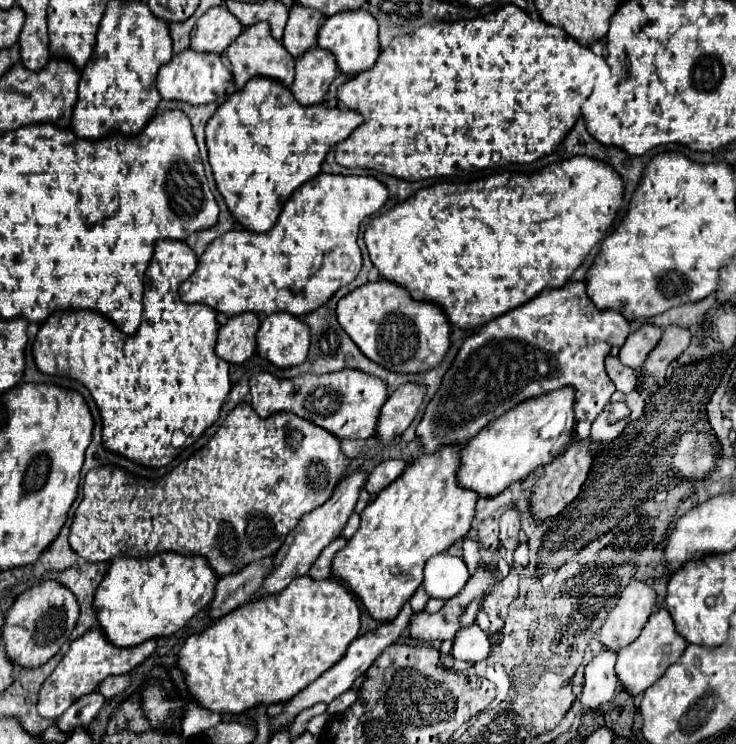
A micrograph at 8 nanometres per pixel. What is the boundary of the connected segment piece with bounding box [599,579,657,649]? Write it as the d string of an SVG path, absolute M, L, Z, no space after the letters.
M633 579L621 591L617 605L609 611L605 625L599 631L601 643L609 649L621 649L633 639L637 639L639 631L653 613L655 603L657 603L655 589L645 581Z

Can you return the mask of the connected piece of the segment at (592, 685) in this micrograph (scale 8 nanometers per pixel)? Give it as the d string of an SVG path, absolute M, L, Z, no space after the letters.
M601 649L601 653L595 655L585 667L585 683L581 693L581 703L585 711L599 709L603 703L613 699L615 687L619 683L615 675L615 661L617 651Z

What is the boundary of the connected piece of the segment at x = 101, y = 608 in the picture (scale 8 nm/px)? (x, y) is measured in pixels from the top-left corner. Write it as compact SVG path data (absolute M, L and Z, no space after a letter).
M165 551L165 555L149 555L149 559L117 557L111 561L107 575L95 593L93 607L97 611L97 619L105 637L113 645L135 647L147 639L179 631L193 615L197 615L211 603L215 587L217 575L213 575L213 569L209 567L209 563L205 563L205 557L201 555L173 555L171 551Z

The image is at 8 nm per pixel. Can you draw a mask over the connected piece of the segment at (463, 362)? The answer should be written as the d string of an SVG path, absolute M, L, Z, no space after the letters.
M569 281L561 289L543 289L525 305L467 337L417 427L423 451L433 453L447 443L461 445L517 403L565 385L575 387L575 419L595 421L615 393L603 361L613 345L625 343L631 327L621 313L597 309L593 301L585 299L583 281Z

